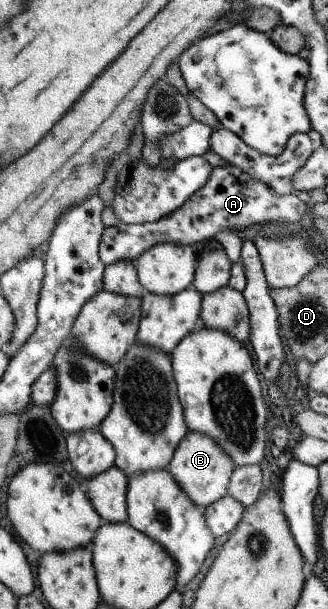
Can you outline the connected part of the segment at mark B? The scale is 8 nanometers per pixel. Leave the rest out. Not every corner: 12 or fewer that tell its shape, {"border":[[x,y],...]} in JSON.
{"border":[[188,432],[168,469],[205,508],[227,494],[236,463]]}

